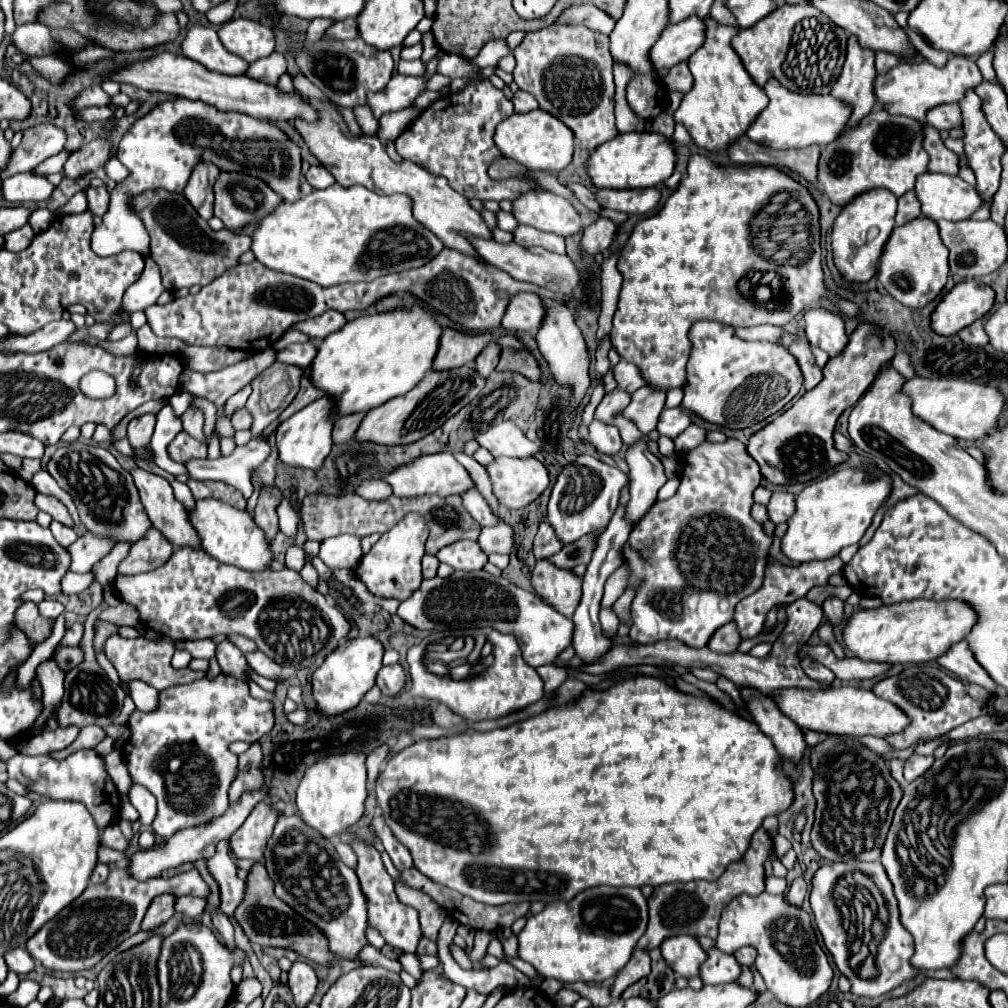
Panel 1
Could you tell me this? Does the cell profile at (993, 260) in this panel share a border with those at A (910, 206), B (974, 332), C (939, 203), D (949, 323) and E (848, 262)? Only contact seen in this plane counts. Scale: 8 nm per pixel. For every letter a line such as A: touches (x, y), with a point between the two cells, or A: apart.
A: apart
B: apart
C: touches (952, 220)
D: touches (968, 279)
E: apart

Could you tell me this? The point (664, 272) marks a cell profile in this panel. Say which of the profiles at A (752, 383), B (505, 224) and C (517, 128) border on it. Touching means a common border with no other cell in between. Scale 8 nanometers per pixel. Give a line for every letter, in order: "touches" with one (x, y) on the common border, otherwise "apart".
A: touches (691, 341)
B: apart
C: apart

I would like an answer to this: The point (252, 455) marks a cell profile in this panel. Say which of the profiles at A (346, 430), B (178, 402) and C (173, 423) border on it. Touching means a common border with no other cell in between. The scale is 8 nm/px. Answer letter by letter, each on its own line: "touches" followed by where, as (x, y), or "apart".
A: apart
B: apart
C: touches (185, 468)

